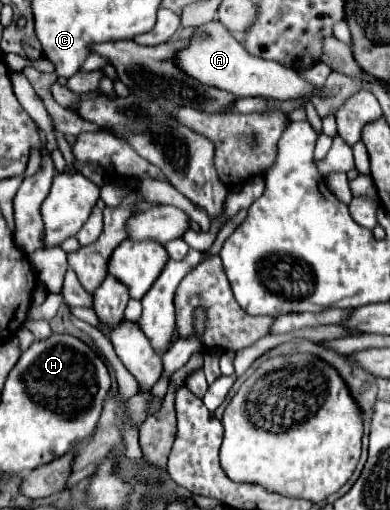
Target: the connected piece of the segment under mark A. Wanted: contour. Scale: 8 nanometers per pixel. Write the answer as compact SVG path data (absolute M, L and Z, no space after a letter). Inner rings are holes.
M218 21L206 23L196 29L196 37L190 37L190 45L178 55L178 65L200 83L226 89L236 97L266 97L286 101L302 95L312 97L316 93L324 93L324 89L314 89L310 83L306 83L294 69L286 69L278 61L248 53L244 45L238 43L232 33L226 31L226 27L222 27L222 23ZM202 33L208 33L208 37L204 37Z

